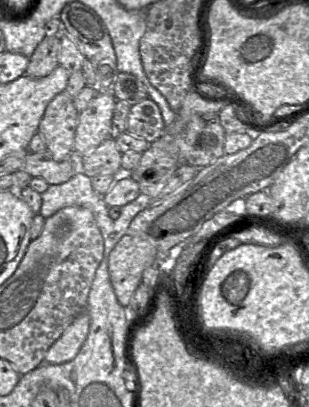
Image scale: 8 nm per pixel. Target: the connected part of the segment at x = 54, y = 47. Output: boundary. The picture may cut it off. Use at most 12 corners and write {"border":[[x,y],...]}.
{"border":[[58,36],[34,50],[24,75],[48,76],[58,67]]}

